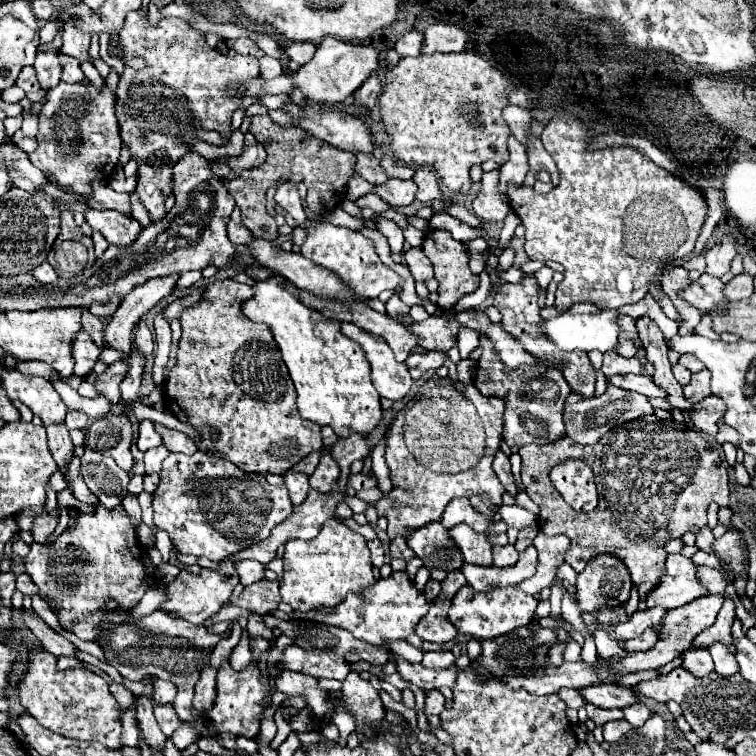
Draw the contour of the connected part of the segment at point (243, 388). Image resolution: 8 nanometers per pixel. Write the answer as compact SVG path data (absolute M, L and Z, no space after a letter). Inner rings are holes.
M215 280L205 286L203 298L189 306L181 314L183 338L179 342L177 364L169 372L165 386L165 406L177 420L189 422L201 432L201 446L217 450L225 460L247 472L273 472L283 474L301 462L313 450L321 450L321 426L301 418L295 406L295 386L289 378L287 366L279 354L273 332L267 324L255 324L247 320L241 304L251 298L253 288L233 280ZM261 394L283 394L279 400L267 400ZM209 428L219 428L219 440L211 442Z

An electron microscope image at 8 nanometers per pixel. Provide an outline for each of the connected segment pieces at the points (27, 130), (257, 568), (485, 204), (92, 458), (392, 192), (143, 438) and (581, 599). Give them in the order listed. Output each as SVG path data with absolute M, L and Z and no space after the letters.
M25 98L25 100L21 100L19 104L21 104L21 108L23 108L23 128L21 128L23 134L29 136L29 138L37 138L37 132L39 132L37 122L39 122L39 118L37 118L37 114L31 112L33 102Z
M245 560L245 562L237 562L237 572L239 572L239 578L241 578L241 584L243 586L249 586L253 582L259 582L265 578L265 568L261 562L251 562L251 560Z
M499 170L487 172L481 182L481 194L473 200L473 214L486 221L499 221L504 219L510 206L503 204L499 192Z
M88 427L81 429L84 438L84 454L81 458L81 474L89 490L101 500L101 504L109 510L121 506L123 498L127 496L129 476L121 470L113 458L91 450L86 444Z
M391 178L385 184L379 184L373 188L373 194L387 200L393 208L409 206L415 200L415 192L417 192L417 186L413 180L397 180L397 178Z
M143 420L141 426L139 426L139 440L137 440L137 448L141 452L147 452L149 448L155 448L155 446L161 446L163 444L163 438L161 434L155 430L153 422L151 420Z
M609 554L593 558L575 582L575 600L579 610L593 616L601 610L627 604L629 596L631 578L627 568Z

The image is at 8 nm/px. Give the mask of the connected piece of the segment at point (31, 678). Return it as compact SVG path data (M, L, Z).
M29 648L29 666L23 672L15 698L45 728L81 742L103 742L109 750L119 748L121 716L117 700L101 676L87 668L57 668L57 658L45 650Z

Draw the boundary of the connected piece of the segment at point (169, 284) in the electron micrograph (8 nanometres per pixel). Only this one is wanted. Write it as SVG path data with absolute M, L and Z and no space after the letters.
M169 274L163 278L151 278L143 286L137 286L127 298L123 298L119 310L105 328L105 342L109 348L121 352L125 360L131 354L135 326L145 312L157 306L165 296L169 296L177 284L179 274Z

